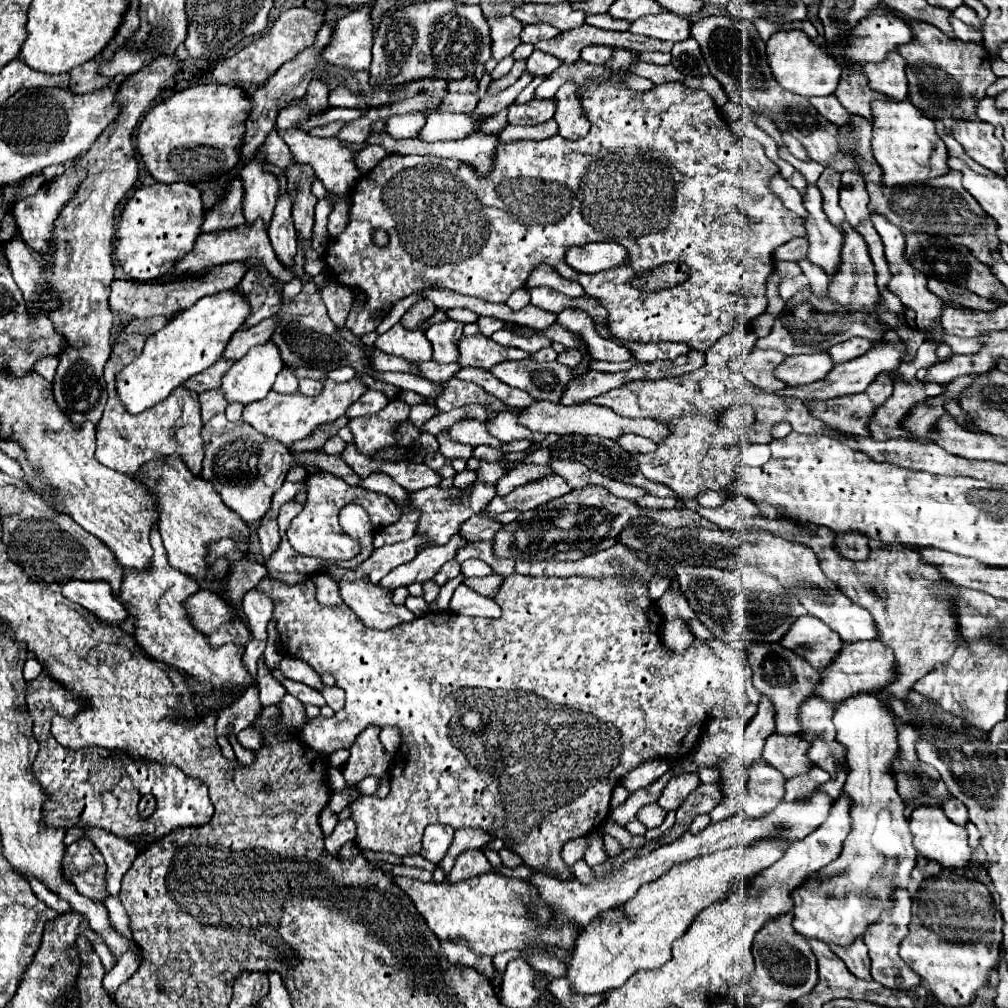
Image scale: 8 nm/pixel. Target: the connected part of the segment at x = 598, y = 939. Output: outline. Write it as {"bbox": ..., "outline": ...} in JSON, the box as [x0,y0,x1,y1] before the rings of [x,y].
{"bbox":[567,840,785,994],"outline":[[[759,840],[759,844],[753,844],[751,848],[739,850],[723,850],[713,852],[707,856],[697,856],[695,860],[687,860],[687,864],[675,864],[669,872],[665,872],[659,880],[645,884],[639,888],[639,892],[623,904],[623,908],[611,908],[609,912],[603,912],[597,916],[595,922],[583,928],[579,934],[579,940],[575,940],[575,952],[571,952],[571,958],[567,962],[567,980],[571,984],[571,990],[577,994],[603,994],[611,988],[619,988],[625,984],[625,980],[635,974],[637,970],[655,970],[661,964],[665,964],[671,958],[671,944],[685,934],[685,930],[691,926],[693,918],[707,906],[721,902],[727,898],[727,892],[731,890],[731,884],[739,878],[751,878],[753,874],[761,872],[763,868],[775,864],[783,856],[785,848],[779,844],[779,840]]]}

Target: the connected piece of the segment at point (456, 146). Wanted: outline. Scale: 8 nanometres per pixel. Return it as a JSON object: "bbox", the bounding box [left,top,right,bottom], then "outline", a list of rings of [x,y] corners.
{"bbox":[371,132,499,178],"outline":[[[477,132],[465,140],[447,142],[423,142],[423,140],[393,140],[389,134],[373,134],[371,144],[379,144],[387,154],[429,154],[439,158],[453,158],[463,164],[471,164],[479,178],[491,174],[495,168],[495,150],[499,146],[499,136],[487,136]]]}

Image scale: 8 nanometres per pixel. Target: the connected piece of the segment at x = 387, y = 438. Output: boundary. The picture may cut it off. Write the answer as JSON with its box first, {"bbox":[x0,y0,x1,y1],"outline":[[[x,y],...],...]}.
{"bbox":[347,400,409,460],"outline":[[[391,400],[377,414],[351,418],[347,426],[353,434],[357,452],[371,460],[385,460],[383,454],[387,452],[387,448],[399,446],[395,430],[401,426],[401,422],[407,420],[407,412],[409,406],[405,402]]]}

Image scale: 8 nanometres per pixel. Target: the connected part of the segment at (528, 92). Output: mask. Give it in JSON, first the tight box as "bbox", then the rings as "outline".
{"bbox":[517,76,545,104],"outline":[[[539,76],[539,78],[535,78],[529,86],[525,86],[523,90],[521,90],[521,94],[517,96],[517,104],[523,104],[523,102],[529,102],[529,100],[533,100],[535,98],[535,88],[543,82],[545,78],[543,76]]]}

